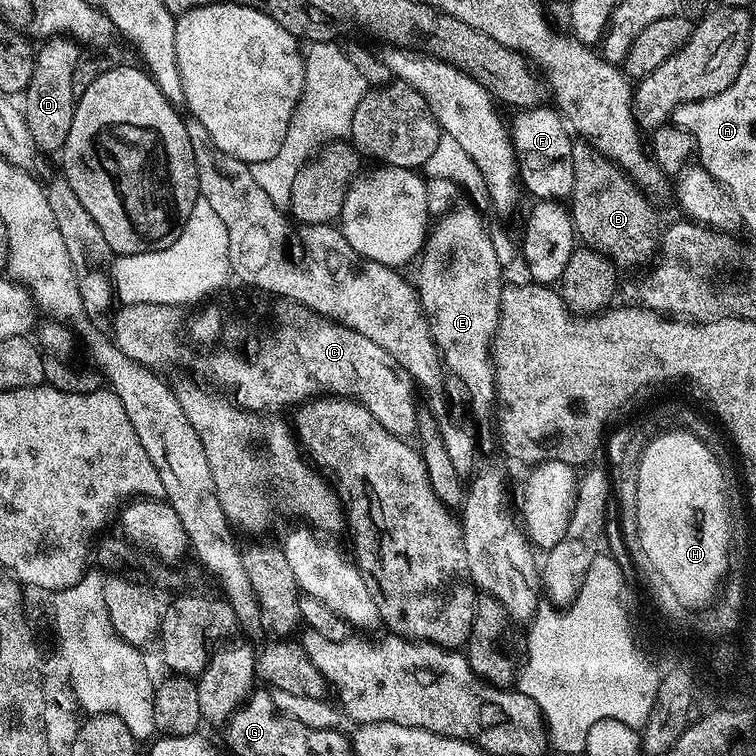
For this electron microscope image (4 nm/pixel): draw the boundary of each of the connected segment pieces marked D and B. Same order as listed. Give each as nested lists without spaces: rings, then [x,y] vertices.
[[[66,36],[51,37],[35,49],[33,74],[22,93],[22,111],[26,126],[30,126],[30,134],[34,134],[34,142],[41,153],[59,153],[66,142],[66,134],[70,134],[70,122],[74,118],[78,99],[72,79],[81,51],[81,45]]]
[[[577,139],[572,146],[574,186],[570,197],[572,229],[579,243],[601,252],[617,269],[636,268],[657,255],[662,239],[662,223],[656,217],[645,193],[616,165],[587,140]]]

